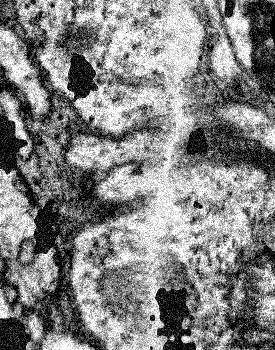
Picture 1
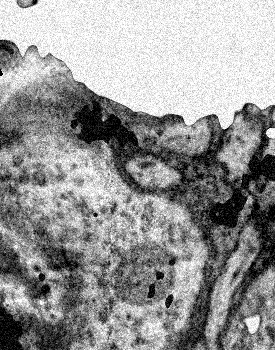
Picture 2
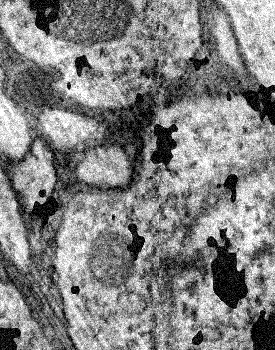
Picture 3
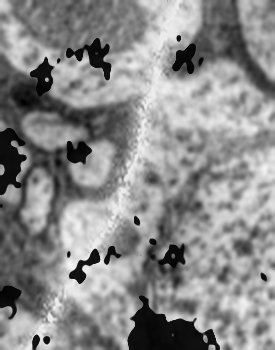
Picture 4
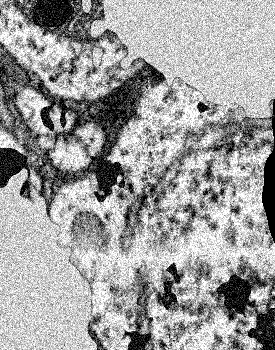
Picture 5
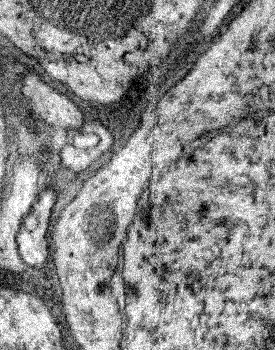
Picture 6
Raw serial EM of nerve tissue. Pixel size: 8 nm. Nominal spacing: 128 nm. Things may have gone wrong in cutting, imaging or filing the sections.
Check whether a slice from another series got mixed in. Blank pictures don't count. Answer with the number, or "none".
none

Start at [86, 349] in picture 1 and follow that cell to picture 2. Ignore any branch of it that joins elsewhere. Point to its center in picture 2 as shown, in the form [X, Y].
[220, 298]

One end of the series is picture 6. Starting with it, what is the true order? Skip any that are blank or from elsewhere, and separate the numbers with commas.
6, 5, 4, 3, 2, 1

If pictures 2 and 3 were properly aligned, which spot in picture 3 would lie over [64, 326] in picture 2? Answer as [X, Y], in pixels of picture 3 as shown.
[209, 326]

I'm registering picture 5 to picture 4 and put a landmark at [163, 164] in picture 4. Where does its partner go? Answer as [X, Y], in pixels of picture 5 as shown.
[146, 176]

